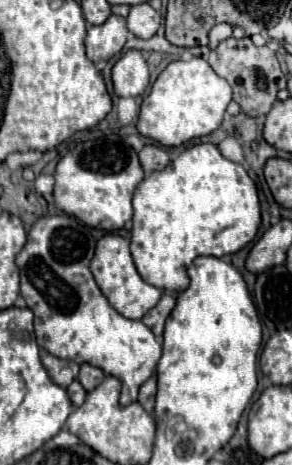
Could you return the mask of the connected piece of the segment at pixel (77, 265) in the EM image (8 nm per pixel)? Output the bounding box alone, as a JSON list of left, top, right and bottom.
[17,214,161,404]

